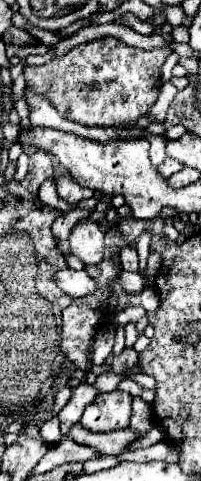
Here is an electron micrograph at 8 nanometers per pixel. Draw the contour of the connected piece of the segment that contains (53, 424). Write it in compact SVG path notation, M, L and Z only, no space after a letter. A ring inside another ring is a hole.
M53 417L53 419L49 419L49 421L45 421L43 425L41 425L41 431L39 431L41 435L43 435L43 439L47 439L47 443L57 443L63 435L61 435L61 431L59 431L59 419L57 417Z

